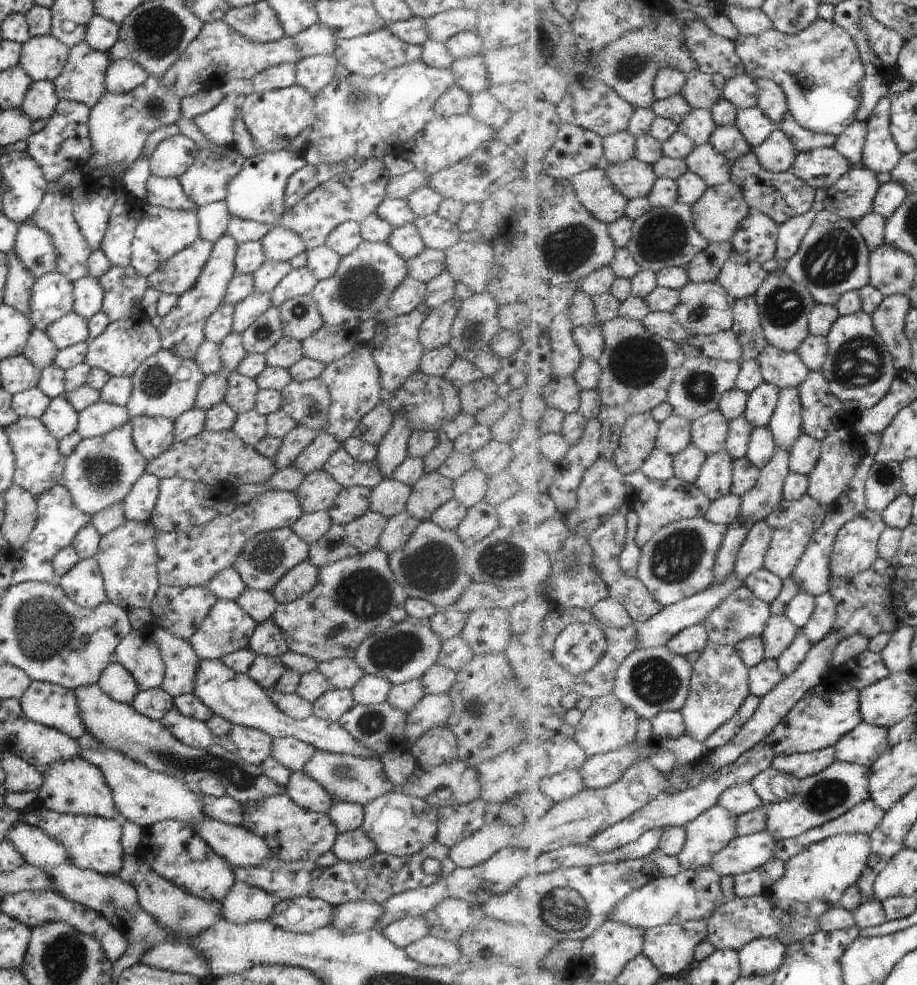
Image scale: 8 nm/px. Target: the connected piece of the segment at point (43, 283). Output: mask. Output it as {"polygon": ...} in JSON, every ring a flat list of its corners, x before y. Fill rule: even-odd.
{"polygon":[[57,270,35,278,30,294,29,319,40,331,73,311,73,283]]}

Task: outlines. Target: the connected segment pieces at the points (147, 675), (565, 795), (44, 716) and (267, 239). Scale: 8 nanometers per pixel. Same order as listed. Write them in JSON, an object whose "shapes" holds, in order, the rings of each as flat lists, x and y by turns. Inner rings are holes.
{"shapes":[[[132,629,115,650,115,659,134,677,139,691,160,688,164,678,164,662,152,637]],[[566,770,551,777,545,777,541,791,560,804,566,799,574,798,587,788,585,776,581,770]],[[33,681,18,702,28,720,55,728,73,739,86,732,72,690,50,682]],[[280,225,269,230,266,236,263,236,262,240,259,241,264,248,266,260,275,263,289,261,306,250,306,244,298,234,286,230]]]}

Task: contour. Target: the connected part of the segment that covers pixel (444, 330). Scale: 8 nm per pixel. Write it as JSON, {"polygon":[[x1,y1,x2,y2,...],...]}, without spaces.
{"polygon":[[454,298,442,306,430,310,426,320,420,324,418,340,425,350,434,350,449,344,451,328,455,314,459,309,459,302,458,299]]}

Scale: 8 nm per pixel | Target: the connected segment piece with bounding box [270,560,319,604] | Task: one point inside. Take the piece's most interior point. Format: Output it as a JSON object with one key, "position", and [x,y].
{"position":[299,580]}

